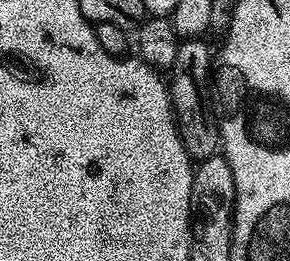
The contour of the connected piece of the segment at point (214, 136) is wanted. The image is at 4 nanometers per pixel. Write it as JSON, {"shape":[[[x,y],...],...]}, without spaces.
{"shape":[[[201,40],[182,41],[167,78],[169,103],[173,106],[173,116],[177,119],[177,131],[183,140],[183,148],[193,160],[210,158],[219,150],[219,130],[214,123],[213,126],[209,123],[209,118],[205,115],[205,98],[201,95],[201,85],[204,82],[206,85],[207,75],[210,73],[209,50],[203,43]]]}

